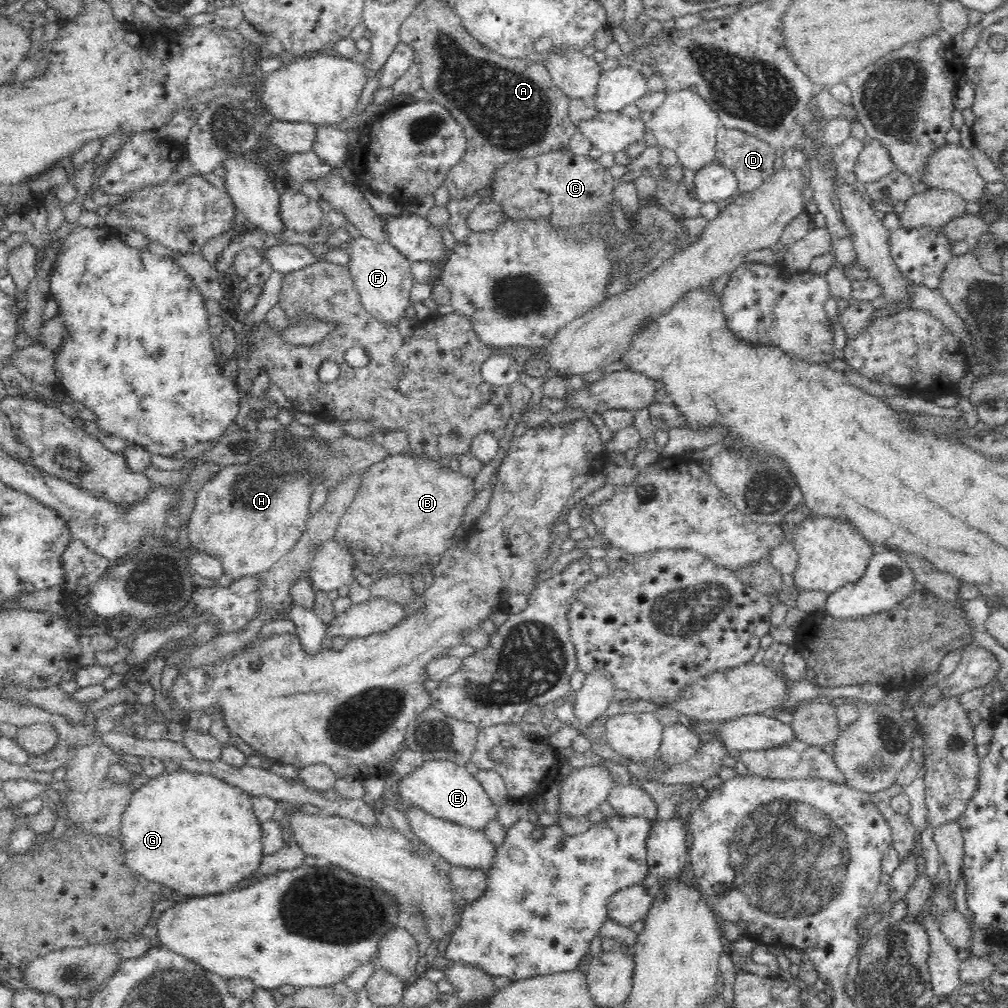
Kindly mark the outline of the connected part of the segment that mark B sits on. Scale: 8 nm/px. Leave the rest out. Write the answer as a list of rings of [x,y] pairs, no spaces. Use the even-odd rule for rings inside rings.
[[[413,453],[390,455],[388,458],[376,462],[376,464],[367,468],[362,474],[361,486],[357,490],[356,498],[354,498],[353,503],[350,504],[348,510],[343,514],[332,540],[339,542],[342,546],[350,547],[349,551],[358,562],[359,570],[370,575],[373,580],[390,578],[392,574],[401,574],[403,576],[410,576],[411,578],[416,575],[424,577],[425,575],[433,574],[436,566],[440,564],[440,560],[444,554],[447,553],[447,550],[459,547],[454,544],[454,538],[456,538],[458,528],[462,526],[466,506],[468,506],[468,504],[474,500],[474,496],[476,496],[476,492],[474,491],[474,478],[470,477],[470,482],[468,482],[468,480],[466,480],[468,477],[469,476],[464,476],[459,470],[452,470],[450,467],[440,466],[435,458],[428,458],[427,456]]]

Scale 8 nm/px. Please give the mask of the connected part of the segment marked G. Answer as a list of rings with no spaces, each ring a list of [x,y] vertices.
[[[181,769],[172,772],[165,771],[164,774],[151,777],[151,780],[148,780],[146,784],[133,791],[128,800],[128,806],[122,812],[119,840],[121,841],[121,850],[123,851],[126,865],[149,881],[156,880],[160,884],[166,884],[168,888],[178,890],[178,894],[183,898],[202,897],[208,894],[215,895],[243,885],[244,880],[256,872],[258,866],[260,866],[260,860],[265,855],[263,853],[262,827],[252,810],[251,797],[251,795],[244,793],[238,787],[230,786],[223,780],[202,772]]]

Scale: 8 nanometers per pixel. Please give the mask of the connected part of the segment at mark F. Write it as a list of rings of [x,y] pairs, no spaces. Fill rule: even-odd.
[[[360,236],[357,239],[351,238],[346,245],[348,243],[348,265],[363,307],[380,322],[398,326],[402,320],[406,320],[402,318],[406,316],[406,308],[410,306],[411,290],[415,281],[411,269],[412,262],[387,242],[376,242]]]

